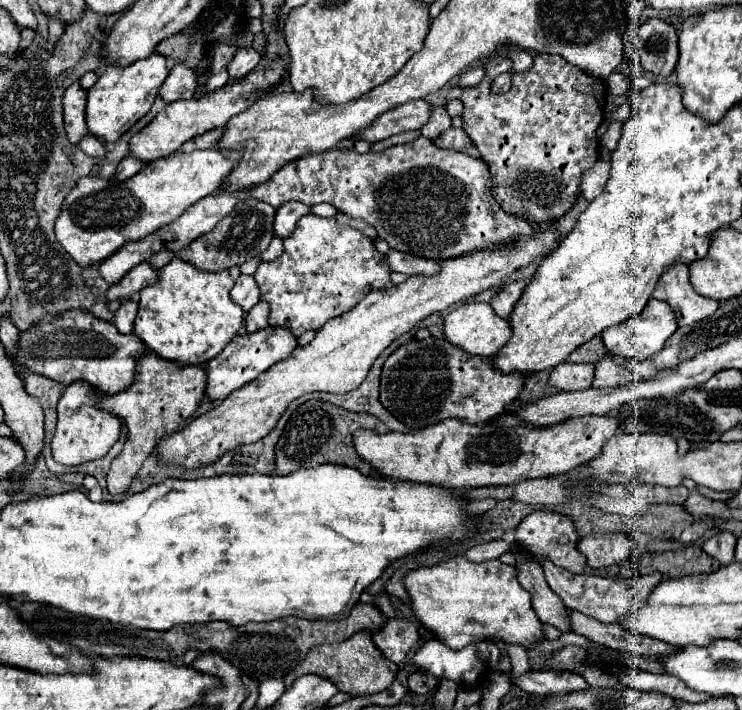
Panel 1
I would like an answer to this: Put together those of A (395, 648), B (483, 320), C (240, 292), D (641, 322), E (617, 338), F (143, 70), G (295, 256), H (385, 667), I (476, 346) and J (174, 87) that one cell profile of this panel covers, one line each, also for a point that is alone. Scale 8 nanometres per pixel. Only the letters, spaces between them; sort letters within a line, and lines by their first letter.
A
B I
C
D E
F
G
H
J

